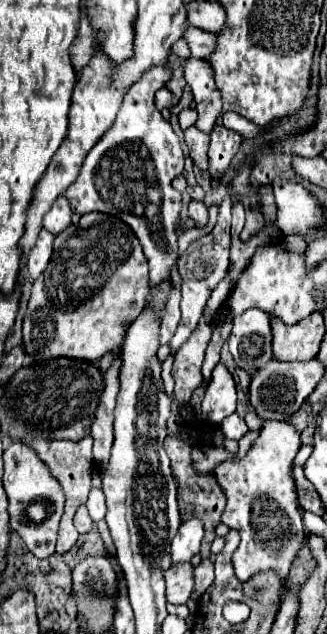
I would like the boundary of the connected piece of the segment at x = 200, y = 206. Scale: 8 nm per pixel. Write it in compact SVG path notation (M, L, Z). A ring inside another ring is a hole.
M192 200L188 206L188 216L196 222L196 228L204 228L208 224L208 208L204 202Z

